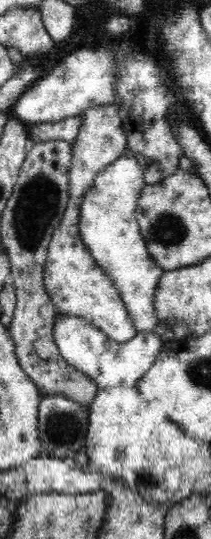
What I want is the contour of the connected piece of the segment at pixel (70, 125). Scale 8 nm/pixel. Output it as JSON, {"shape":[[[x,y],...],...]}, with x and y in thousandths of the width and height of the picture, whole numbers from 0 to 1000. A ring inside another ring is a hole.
{"shape":[[[384,215],[313,217],[275,226],[223,226],[161,232],[142,241],[142,256],[133,254],[133,275],[152,265],[218,263],[218,260],[303,260],[313,265],[346,267],[365,258],[384,230]]]}

